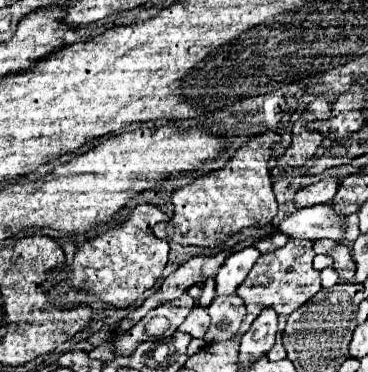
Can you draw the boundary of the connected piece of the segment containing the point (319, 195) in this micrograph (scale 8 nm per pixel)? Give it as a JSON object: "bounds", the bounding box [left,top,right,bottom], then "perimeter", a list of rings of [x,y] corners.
{"bounds":[295,176,339,208],"perimeter":[[[325,176],[323,180],[297,190],[295,204],[297,204],[297,208],[315,206],[315,204],[327,204],[327,202],[333,200],[333,196],[337,192],[337,186],[339,186],[339,180],[337,178]]]}

